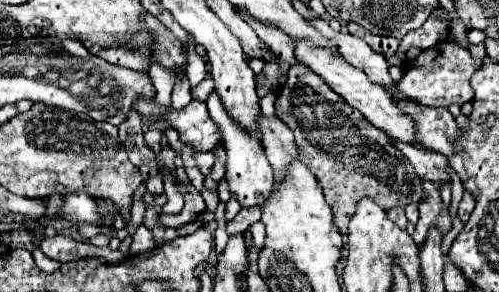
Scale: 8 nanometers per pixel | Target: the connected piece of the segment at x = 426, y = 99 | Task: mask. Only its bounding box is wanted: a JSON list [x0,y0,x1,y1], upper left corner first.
[398,40,482,106]

